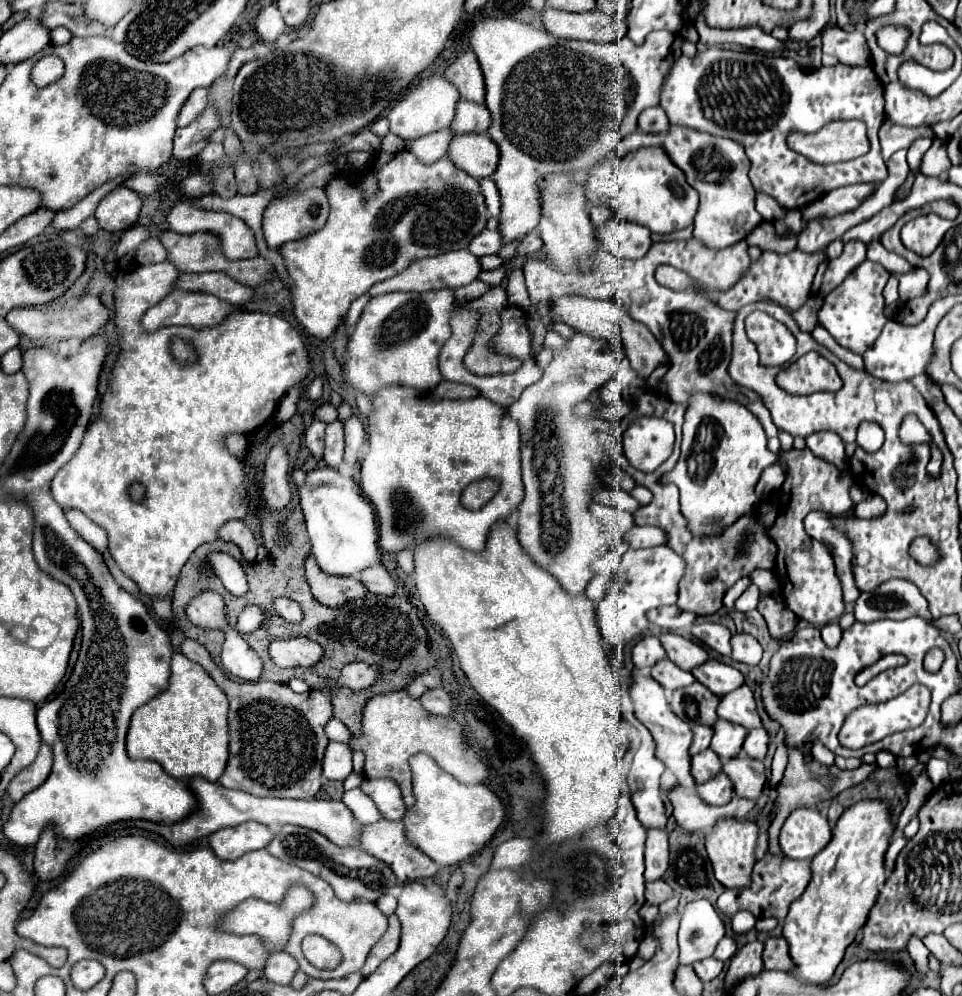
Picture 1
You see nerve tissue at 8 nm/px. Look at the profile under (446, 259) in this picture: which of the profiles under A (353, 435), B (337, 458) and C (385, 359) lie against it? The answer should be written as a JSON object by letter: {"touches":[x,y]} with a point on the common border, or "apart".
{"A":"apart","B":"apart","C":{"touches":[412,291]}}

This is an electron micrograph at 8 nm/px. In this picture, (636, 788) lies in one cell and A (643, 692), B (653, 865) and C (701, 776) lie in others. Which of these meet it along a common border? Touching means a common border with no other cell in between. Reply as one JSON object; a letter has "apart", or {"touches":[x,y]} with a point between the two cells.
{"A":{"touches":[660,760]},"B":{"touches":[656,827]},"C":"apart"}

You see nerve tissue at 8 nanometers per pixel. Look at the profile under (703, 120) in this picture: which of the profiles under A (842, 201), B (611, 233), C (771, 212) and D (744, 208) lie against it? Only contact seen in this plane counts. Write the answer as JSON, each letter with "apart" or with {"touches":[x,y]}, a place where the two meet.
{"A":{"touches":[837,188]},"B":"apart","C":{"touches":[774,198]},"D":{"touches":[725,137]}}

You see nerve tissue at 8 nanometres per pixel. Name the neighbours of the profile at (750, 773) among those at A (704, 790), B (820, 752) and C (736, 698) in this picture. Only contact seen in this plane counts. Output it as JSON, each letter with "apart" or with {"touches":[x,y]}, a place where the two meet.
{"A":{"touches":[730,780]},"B":"apart","C":"apart"}

